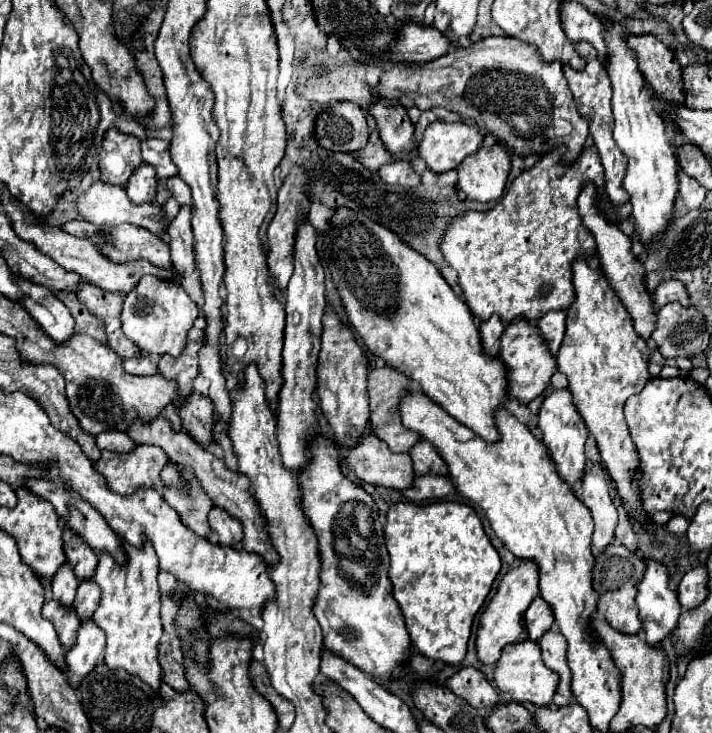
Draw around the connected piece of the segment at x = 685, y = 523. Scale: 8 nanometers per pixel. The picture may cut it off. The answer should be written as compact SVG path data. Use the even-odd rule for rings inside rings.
M673 517L669 523L667 523L667 531L673 533L673 535L683 535L689 527L691 519L689 517Z

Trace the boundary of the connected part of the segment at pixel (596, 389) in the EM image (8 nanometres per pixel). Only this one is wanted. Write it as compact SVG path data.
M577 259L573 263L573 285L577 299L567 309L567 333L557 353L557 365L559 371L563 371L569 379L573 405L583 417L589 433L595 437L601 461L615 481L619 495L629 503L631 517L645 531L649 531L653 523L647 511L641 507L641 489L635 479L639 471L639 453L625 425L623 405L651 379L647 371L651 351L647 343L635 333L631 315L611 291L601 271L591 269L585 259Z

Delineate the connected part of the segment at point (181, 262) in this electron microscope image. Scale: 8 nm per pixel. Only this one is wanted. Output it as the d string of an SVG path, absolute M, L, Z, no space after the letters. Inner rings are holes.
M181 207L177 217L169 225L171 261L177 275L187 277L193 273L193 231L191 231L191 207Z

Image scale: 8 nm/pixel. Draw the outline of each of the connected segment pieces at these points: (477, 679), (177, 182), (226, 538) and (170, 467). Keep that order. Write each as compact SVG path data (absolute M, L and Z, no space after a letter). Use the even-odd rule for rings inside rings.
M463 667L459 673L455 673L447 681L447 687L461 699L469 701L475 709L487 711L487 709L495 709L495 705L499 705L497 691L489 685L489 681L483 677L483 673L473 667Z
M179 175L167 179L167 189L173 193L173 197L179 201L179 205L191 205L193 203L191 201L191 189Z
M213 507L209 513L209 525L217 535L219 545L235 545L243 539L243 523L237 517L231 517L225 509Z
M169 461L167 463L167 467L163 469L163 473L161 473L161 479L163 479L163 483L165 485L173 485L173 487L181 487L183 485L183 481L181 481L181 477L179 477L179 471L177 471L177 463L173 463L173 461Z

